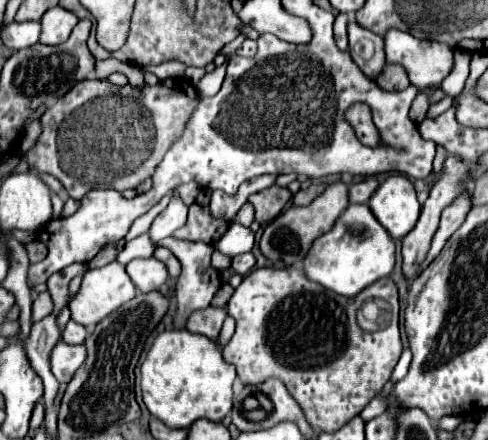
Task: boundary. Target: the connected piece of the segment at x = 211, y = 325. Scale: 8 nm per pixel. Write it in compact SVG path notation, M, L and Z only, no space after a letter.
M208 307L202 311L194 311L194 315L190 315L186 323L186 329L192 333L200 333L210 339L216 339L226 315L228 313L224 307Z

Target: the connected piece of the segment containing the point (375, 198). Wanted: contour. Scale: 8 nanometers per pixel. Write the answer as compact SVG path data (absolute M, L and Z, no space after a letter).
M390 175L376 189L368 205L394 239L408 235L420 215L420 203L416 199L414 185L404 175Z

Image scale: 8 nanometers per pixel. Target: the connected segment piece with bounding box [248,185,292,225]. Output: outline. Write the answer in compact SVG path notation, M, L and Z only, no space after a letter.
M272 185L260 193L251 195L248 202L252 203L252 207L256 211L258 223L263 225L282 213L282 209L290 203L290 197L292 197L292 193L286 187Z

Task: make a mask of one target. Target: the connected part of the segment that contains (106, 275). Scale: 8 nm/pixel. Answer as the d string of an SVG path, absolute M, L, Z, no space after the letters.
M112 261L104 267L98 267L98 269L88 269L86 275L82 277L82 285L80 285L80 291L76 293L76 297L70 301L70 311L72 311L72 319L84 327L94 327L98 325L104 317L108 317L112 311L116 311L118 307L122 307L122 303L134 299L136 295L136 287L134 283L130 281L126 269Z

